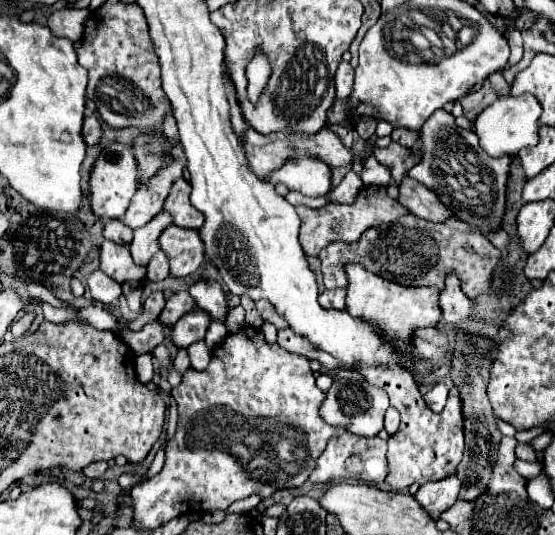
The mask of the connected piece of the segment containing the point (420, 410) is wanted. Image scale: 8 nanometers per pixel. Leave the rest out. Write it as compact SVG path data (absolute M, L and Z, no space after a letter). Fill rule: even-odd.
M372 366L370 370L358 370L358 372L364 376L366 382L370 382L370 384L382 388L382 390L386 390L386 394L390 396L390 406L400 412L400 426L398 426L398 432L388 438L388 454L386 454L386 458L388 458L388 476L386 476L384 482L386 482L392 490L406 490L406 488L410 488L410 484L414 484L414 482L424 484L424 482L432 482L432 480L442 480L442 478L446 478L448 474L452 474L452 472L456 470L458 462L462 460L462 452L464 452L462 402L460 402L458 388L452 386L452 392L450 392L450 398L448 398L444 410L442 410L440 414L434 414L434 412L426 406L426 402L424 402L420 390L418 390L418 386L416 386L416 382L412 380L412 374L406 372L406 370L402 370L400 366L394 366L394 370L382 370L382 366Z

